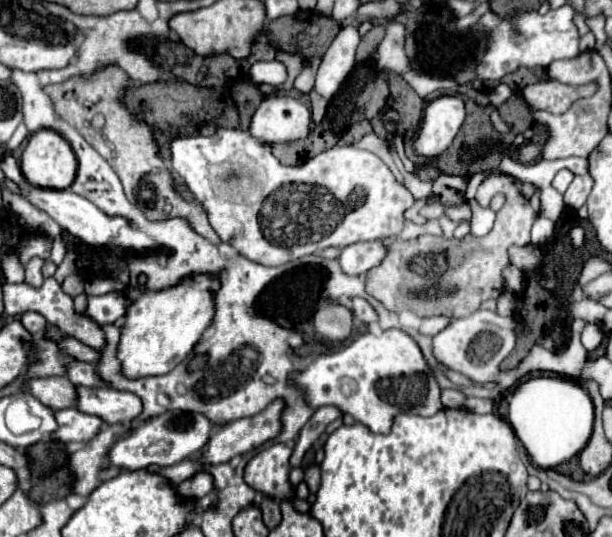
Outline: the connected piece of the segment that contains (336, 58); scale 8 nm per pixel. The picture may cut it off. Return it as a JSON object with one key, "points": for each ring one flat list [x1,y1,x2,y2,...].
{"points":[[342,27,332,45,328,47,318,67,314,83,314,91,320,93,324,99,330,99,338,91,346,75,352,71,358,43,360,43,358,29]]}

